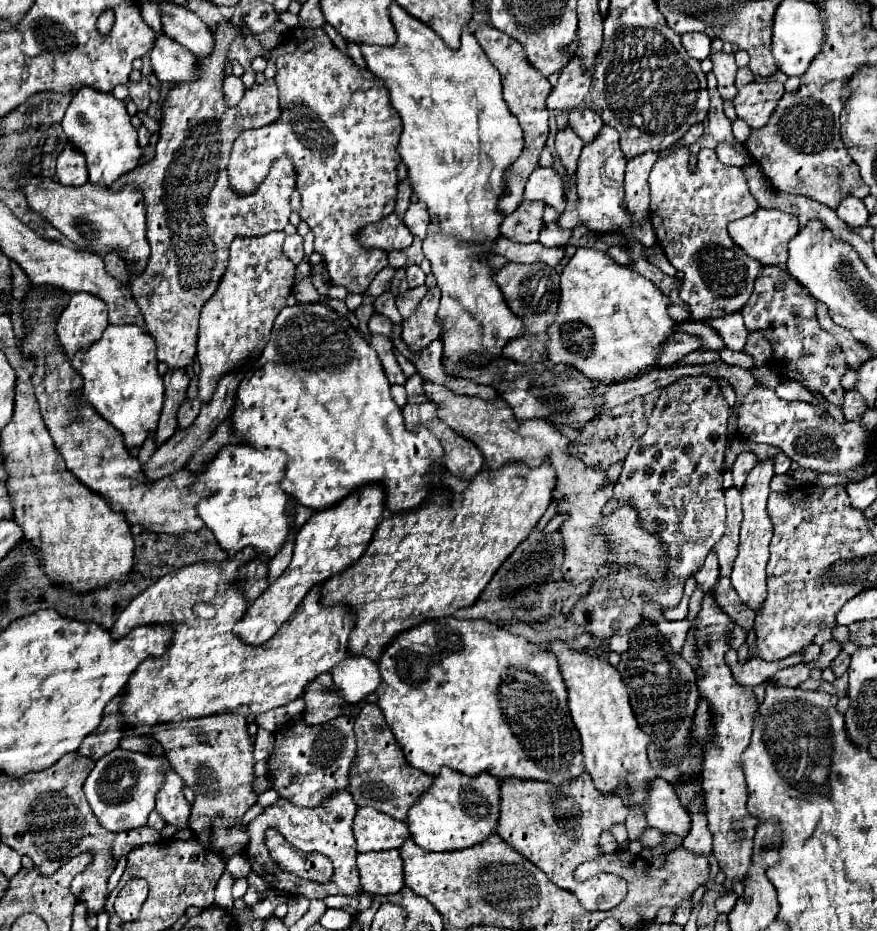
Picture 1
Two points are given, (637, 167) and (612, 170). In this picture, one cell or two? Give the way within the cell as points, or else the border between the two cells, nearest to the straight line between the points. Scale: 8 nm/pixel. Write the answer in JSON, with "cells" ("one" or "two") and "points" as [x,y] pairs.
{"cells":"two","points":[[627,161],[624,178],[624,200],[628,212],[631,216],[632,228],[641,228],[647,221],[649,221]]}

